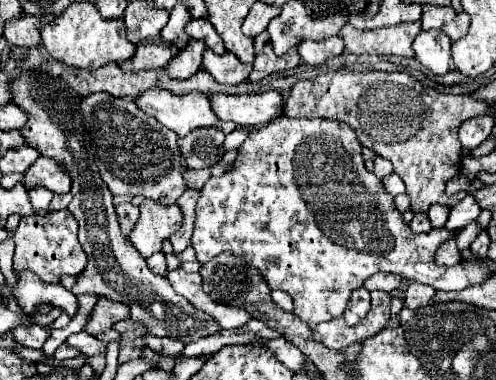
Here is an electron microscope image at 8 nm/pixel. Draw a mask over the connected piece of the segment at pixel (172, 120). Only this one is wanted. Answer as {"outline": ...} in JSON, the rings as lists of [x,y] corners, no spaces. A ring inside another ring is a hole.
{"outline":[[[152,86],[148,88],[146,92],[142,92],[138,98],[136,98],[136,104],[140,110],[144,110],[148,116],[156,118],[162,126],[174,130],[178,136],[186,136],[190,130],[194,128],[208,128],[208,126],[220,126],[220,130],[224,134],[229,134],[237,128],[237,125],[233,122],[220,122],[216,118],[216,114],[212,114],[212,108],[210,108],[210,102],[208,102],[208,96],[206,94],[200,94],[200,92],[190,92],[190,94],[174,94],[174,92],[168,92],[164,88],[158,88],[158,86]]]}

